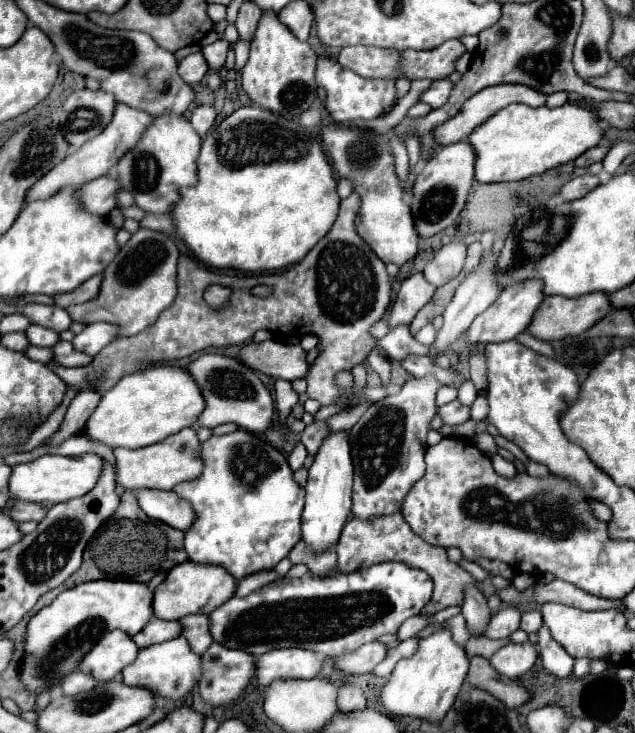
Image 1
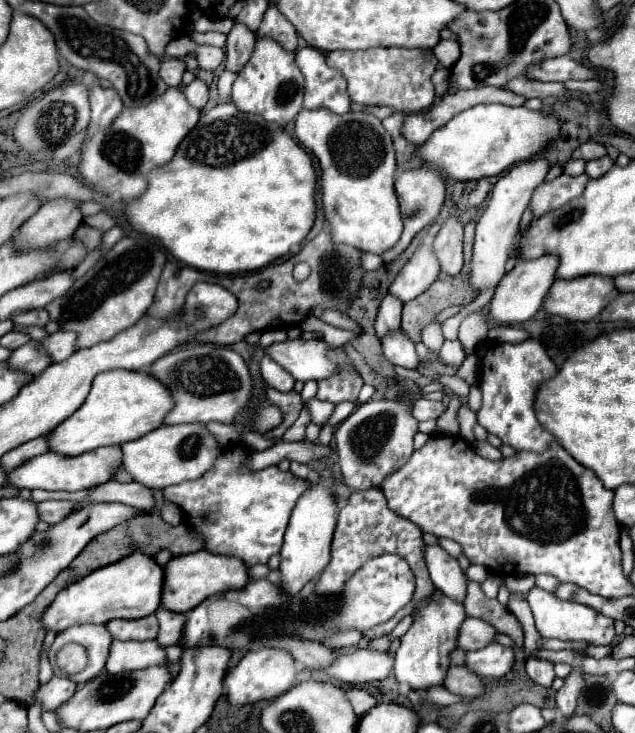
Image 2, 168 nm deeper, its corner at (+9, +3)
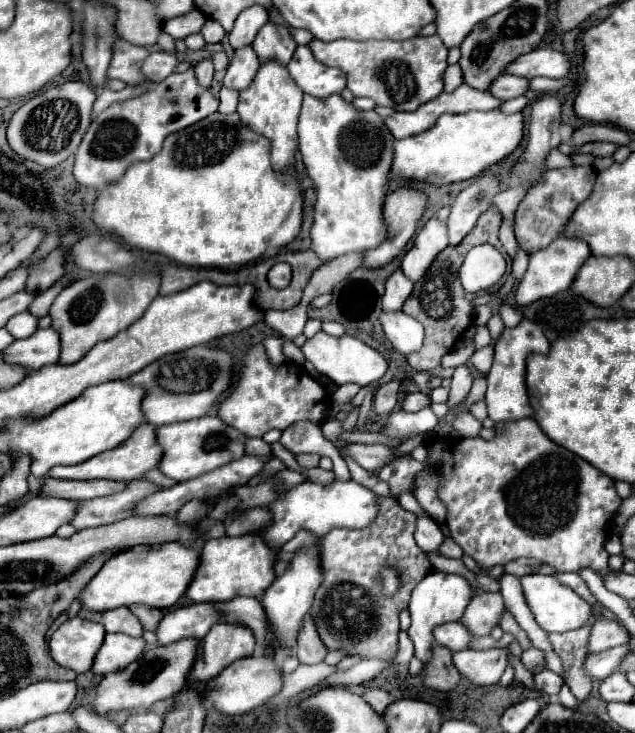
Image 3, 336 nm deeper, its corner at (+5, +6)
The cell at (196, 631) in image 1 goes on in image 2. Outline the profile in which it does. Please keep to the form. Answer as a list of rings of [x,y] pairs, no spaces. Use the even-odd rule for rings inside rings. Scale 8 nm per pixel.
[[[159,607],[155,611],[155,615],[159,617],[159,637],[157,637],[157,641],[165,647],[183,645],[183,629],[185,629],[187,617],[183,613],[173,613],[173,611],[167,611],[163,607]]]

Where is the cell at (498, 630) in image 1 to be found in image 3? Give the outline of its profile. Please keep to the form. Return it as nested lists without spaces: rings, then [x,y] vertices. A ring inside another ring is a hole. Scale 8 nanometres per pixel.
[[[459,622],[435,626],[433,638],[435,638],[435,644],[445,646],[445,648],[449,648],[451,652],[465,650],[467,644],[471,642],[471,634],[467,634],[467,630],[463,630],[463,626],[459,626]]]

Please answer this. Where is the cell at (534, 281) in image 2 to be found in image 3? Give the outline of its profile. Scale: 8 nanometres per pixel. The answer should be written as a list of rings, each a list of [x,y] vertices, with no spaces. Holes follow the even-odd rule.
[[[561,236],[555,242],[551,242],[551,246],[531,254],[529,256],[529,268],[527,268],[523,280],[521,280],[519,288],[517,288],[517,304],[519,306],[531,304],[531,302],[535,302],[539,298],[547,298],[551,294],[557,294],[559,290],[567,290],[573,284],[579,268],[583,266],[583,262],[589,256],[591,256],[589,244],[585,240],[569,238],[569,236],[567,238]]]

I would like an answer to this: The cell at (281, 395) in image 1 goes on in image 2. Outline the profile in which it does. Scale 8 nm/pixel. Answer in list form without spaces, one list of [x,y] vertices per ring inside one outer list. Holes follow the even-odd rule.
[[[267,355],[261,359],[261,375],[265,383],[277,391],[293,391],[295,387],[295,379],[285,369],[275,365],[275,361],[271,361]]]

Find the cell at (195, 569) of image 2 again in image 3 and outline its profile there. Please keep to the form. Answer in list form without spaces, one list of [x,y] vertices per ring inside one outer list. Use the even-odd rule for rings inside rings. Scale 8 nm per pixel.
[[[243,534],[243,536],[221,536],[215,540],[207,540],[201,552],[201,564],[195,580],[187,588],[185,596],[193,602],[225,602],[235,596],[255,596],[261,598],[263,592],[273,584],[277,552],[259,536],[259,534]]]

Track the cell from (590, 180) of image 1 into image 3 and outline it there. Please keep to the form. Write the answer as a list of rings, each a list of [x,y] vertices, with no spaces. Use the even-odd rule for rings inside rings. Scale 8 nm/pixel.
[[[569,166],[559,170],[547,170],[543,178],[527,192],[515,212],[515,236],[519,240],[519,246],[527,254],[533,254],[537,250],[547,248],[555,238],[559,238],[565,226],[569,224],[571,214],[593,192],[595,178],[597,170],[593,166]]]

